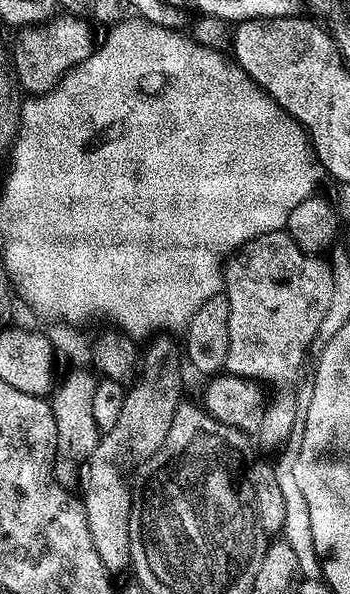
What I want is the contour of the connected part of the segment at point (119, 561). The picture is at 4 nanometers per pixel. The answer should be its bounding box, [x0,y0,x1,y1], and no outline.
[78,333,181,573]

